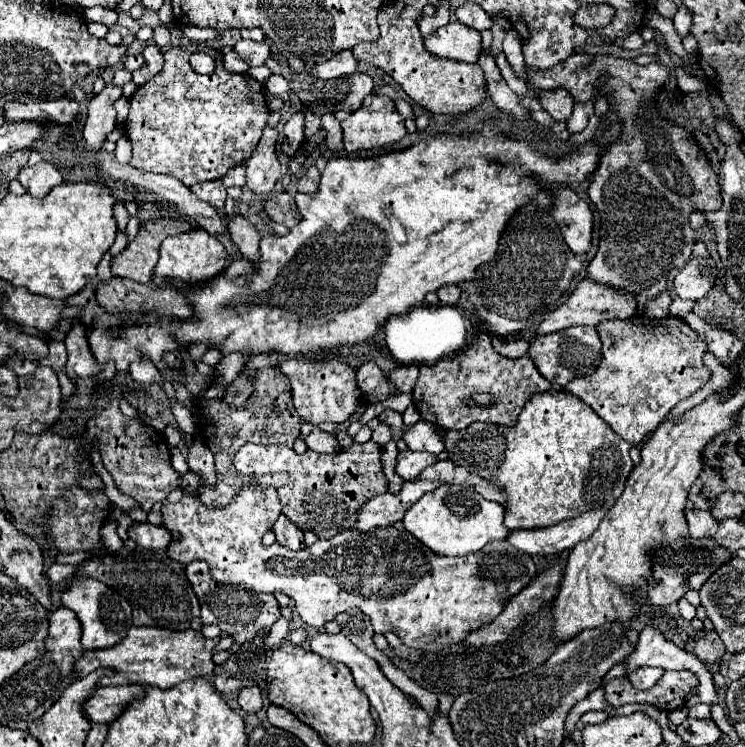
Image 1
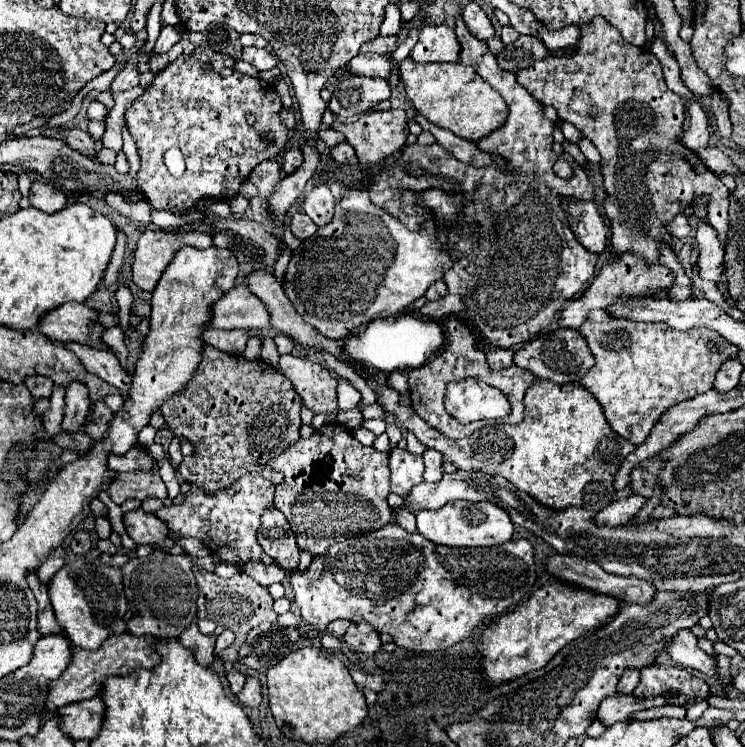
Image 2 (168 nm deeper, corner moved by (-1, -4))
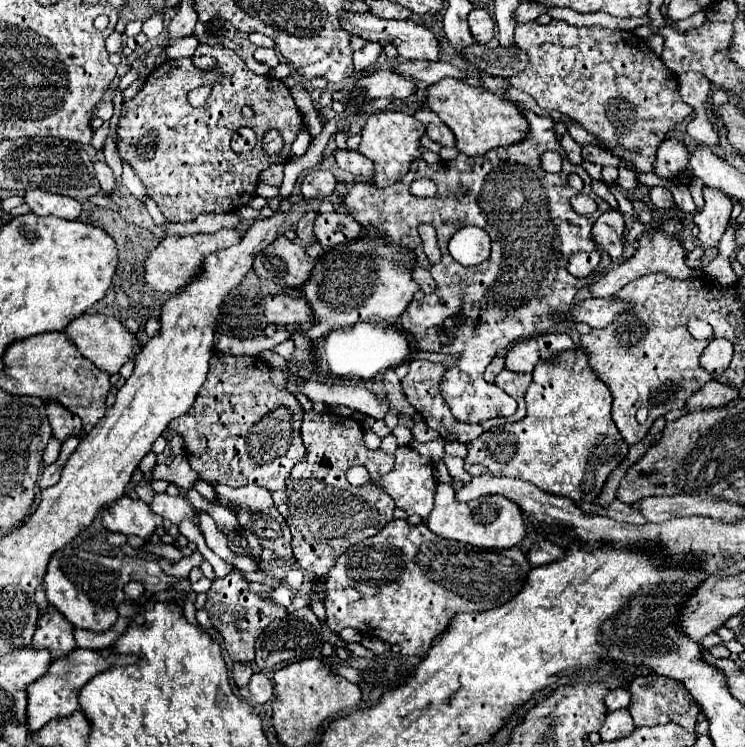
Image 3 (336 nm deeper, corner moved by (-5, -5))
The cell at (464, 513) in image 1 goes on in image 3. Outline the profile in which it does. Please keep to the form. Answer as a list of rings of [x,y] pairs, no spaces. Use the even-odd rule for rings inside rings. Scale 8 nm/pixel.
[[[450,483],[438,485],[434,497],[434,509],[428,517],[428,527],[432,529],[432,533],[444,539],[462,541],[476,547],[494,547],[494,549],[516,547],[526,535],[526,523],[522,519],[522,511],[514,501],[508,501],[502,495],[484,495],[470,503],[460,503],[456,501],[456,491]]]

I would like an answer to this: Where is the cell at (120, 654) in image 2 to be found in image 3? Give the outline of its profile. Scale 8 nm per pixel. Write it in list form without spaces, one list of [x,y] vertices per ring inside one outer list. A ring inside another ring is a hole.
[[[74,649],[68,657],[64,657],[60,661],[52,661],[46,675],[26,687],[26,695],[28,695],[26,725],[28,725],[28,729],[38,731],[52,719],[70,717],[80,707],[78,693],[84,687],[84,683],[88,683],[94,675],[106,671],[108,667],[112,667],[116,663],[120,663],[120,655],[114,655],[112,659],[102,659],[100,651],[90,651],[90,649]]]

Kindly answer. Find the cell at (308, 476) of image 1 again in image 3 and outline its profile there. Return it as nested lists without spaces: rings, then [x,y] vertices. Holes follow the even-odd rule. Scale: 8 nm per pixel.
[[[314,409],[304,411],[302,419],[302,443],[306,447],[306,455],[300,463],[296,463],[288,475],[286,489],[284,491],[274,491],[272,499],[280,515],[286,519],[290,533],[292,533],[292,553],[296,563],[308,571],[314,573],[316,577],[326,575],[328,569],[334,567],[336,559],[340,553],[356,545],[358,541],[364,541],[372,535],[376,535],[388,521],[392,521],[392,511],[394,511],[394,501],[388,497],[376,483],[366,483],[362,487],[352,487],[346,481],[346,471],[354,465],[362,465],[368,469],[370,479],[378,479],[380,475],[388,473],[394,465],[394,455],[382,453],[382,449],[368,449],[364,445],[364,429],[360,423],[356,423],[352,417],[344,415],[334,415],[334,413],[316,413]]]

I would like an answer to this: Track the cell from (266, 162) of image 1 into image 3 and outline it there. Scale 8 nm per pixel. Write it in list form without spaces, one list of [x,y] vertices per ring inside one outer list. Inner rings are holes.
[[[270,165],[270,167],[260,175],[260,181],[278,187],[278,185],[282,183],[282,169],[284,169],[284,165]]]

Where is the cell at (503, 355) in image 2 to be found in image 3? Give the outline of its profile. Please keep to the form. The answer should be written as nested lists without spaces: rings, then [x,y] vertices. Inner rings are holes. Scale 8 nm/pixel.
[[[494,357],[494,359],[490,361],[490,365],[486,367],[486,371],[484,371],[484,379],[486,379],[488,383],[494,383],[494,377],[496,377],[502,369],[504,369],[504,357]]]

